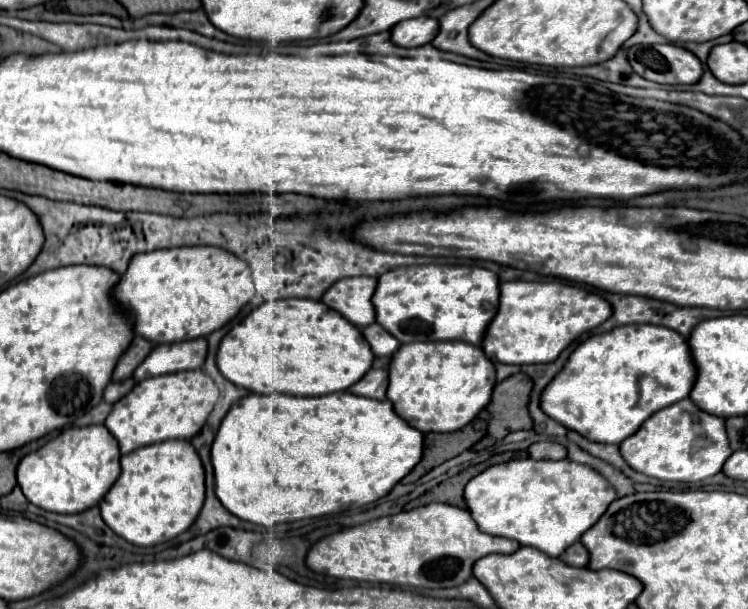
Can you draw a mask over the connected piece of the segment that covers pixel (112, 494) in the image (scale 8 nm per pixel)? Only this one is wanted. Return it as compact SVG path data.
M166 440L122 456L122 474L102 498L104 522L136 546L154 546L188 530L204 504L204 466L188 440Z

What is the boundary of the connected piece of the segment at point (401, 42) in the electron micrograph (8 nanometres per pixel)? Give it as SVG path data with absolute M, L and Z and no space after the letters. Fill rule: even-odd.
M420 16L420 20L404 20L392 28L392 42L402 48L416 48L436 38L440 24L434 18Z

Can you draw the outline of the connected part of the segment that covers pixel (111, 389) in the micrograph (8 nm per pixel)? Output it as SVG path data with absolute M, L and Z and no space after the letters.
M110 382L108 388L104 390L104 400L110 402L110 404L118 402L130 390L128 386L130 386L130 382Z

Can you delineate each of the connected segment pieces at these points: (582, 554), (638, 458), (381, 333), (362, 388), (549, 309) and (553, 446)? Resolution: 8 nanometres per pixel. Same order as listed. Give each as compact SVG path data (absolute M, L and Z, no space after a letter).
M576 542L560 556L560 560L570 566L586 566L588 564L588 550L582 542Z
M686 398L668 408L662 408L640 426L630 438L620 444L624 460L646 476L672 482L700 482L718 474L730 458L732 448L724 428L724 418L708 414Z
M372 324L362 330L364 338L372 346L372 352L376 356L392 356L400 348L400 340L396 340L388 330L384 330L380 324Z
M370 368L362 380L358 380L354 386L350 386L350 392L356 396L384 400L386 388L388 388L388 372Z
M502 282L500 308L484 336L482 350L490 360L504 364L552 362L570 342L606 322L610 314L608 300L580 286L564 282Z
M538 442L538 444L532 444L528 452L534 460L562 460L568 454L566 446L558 442Z

